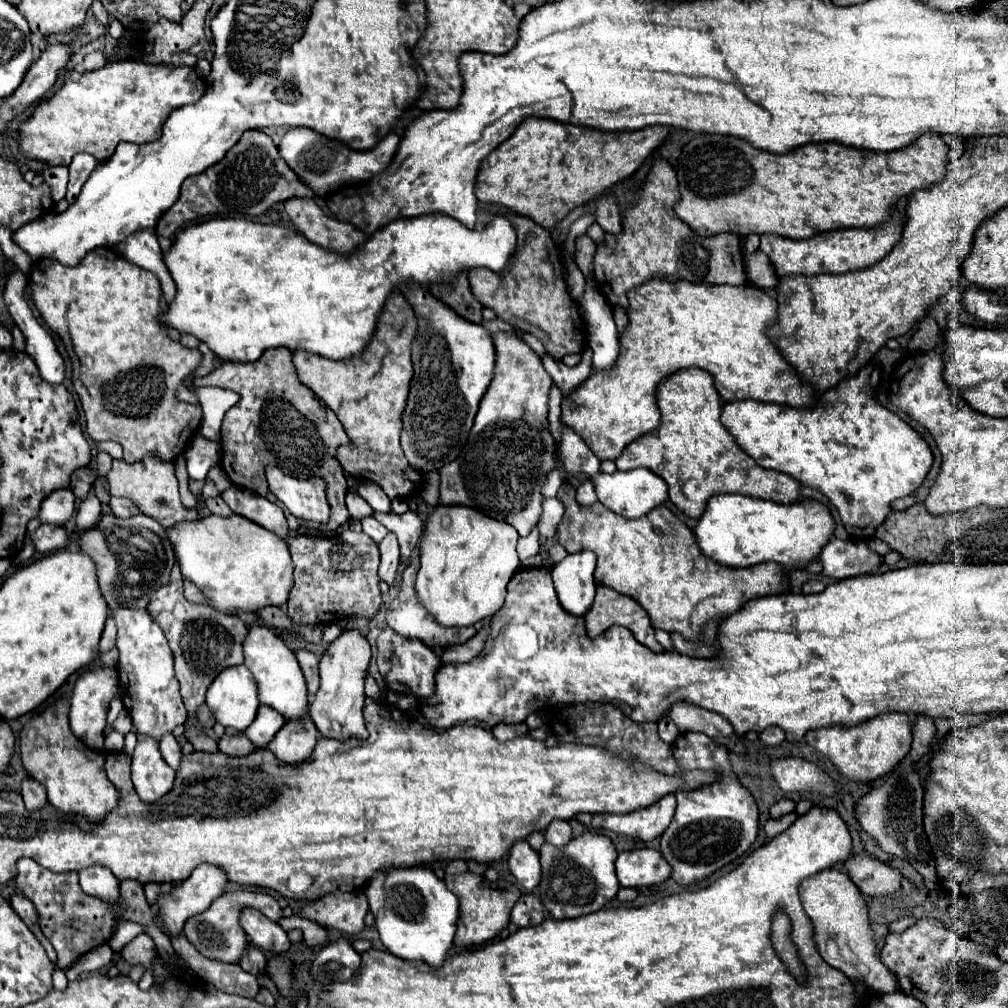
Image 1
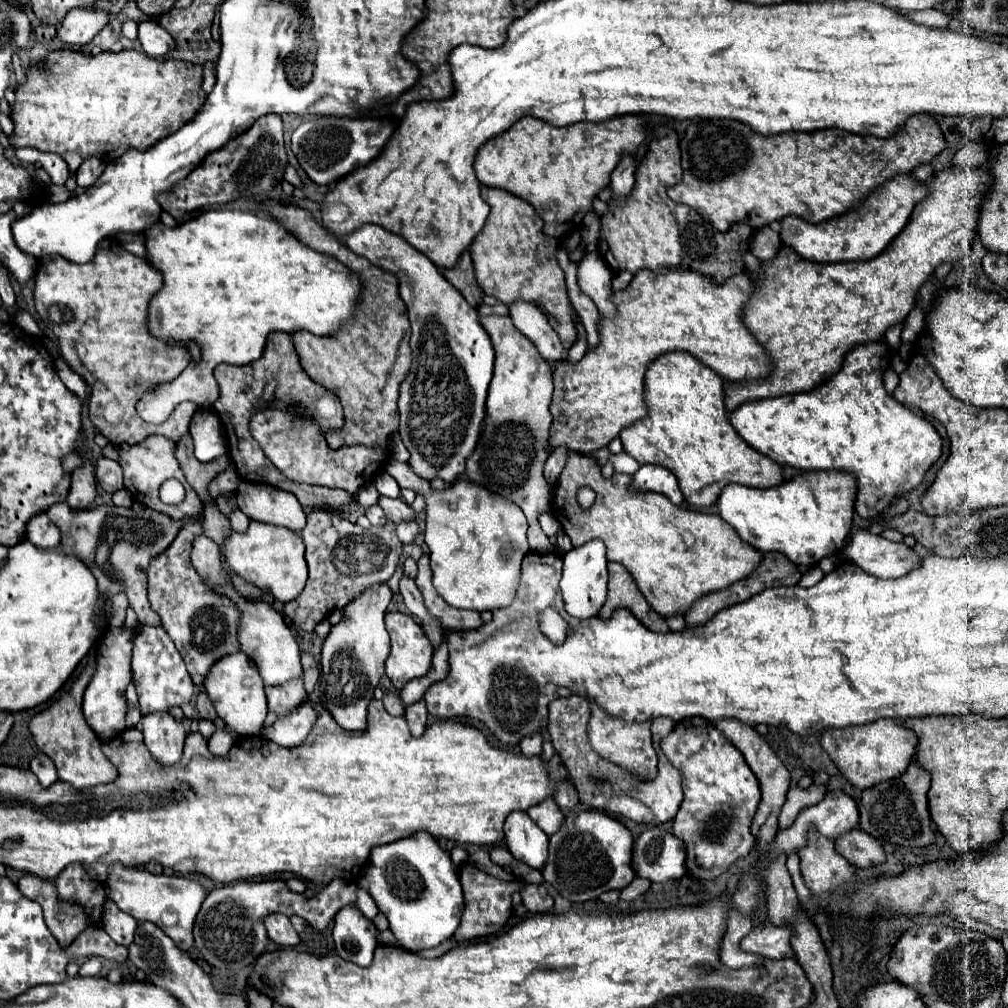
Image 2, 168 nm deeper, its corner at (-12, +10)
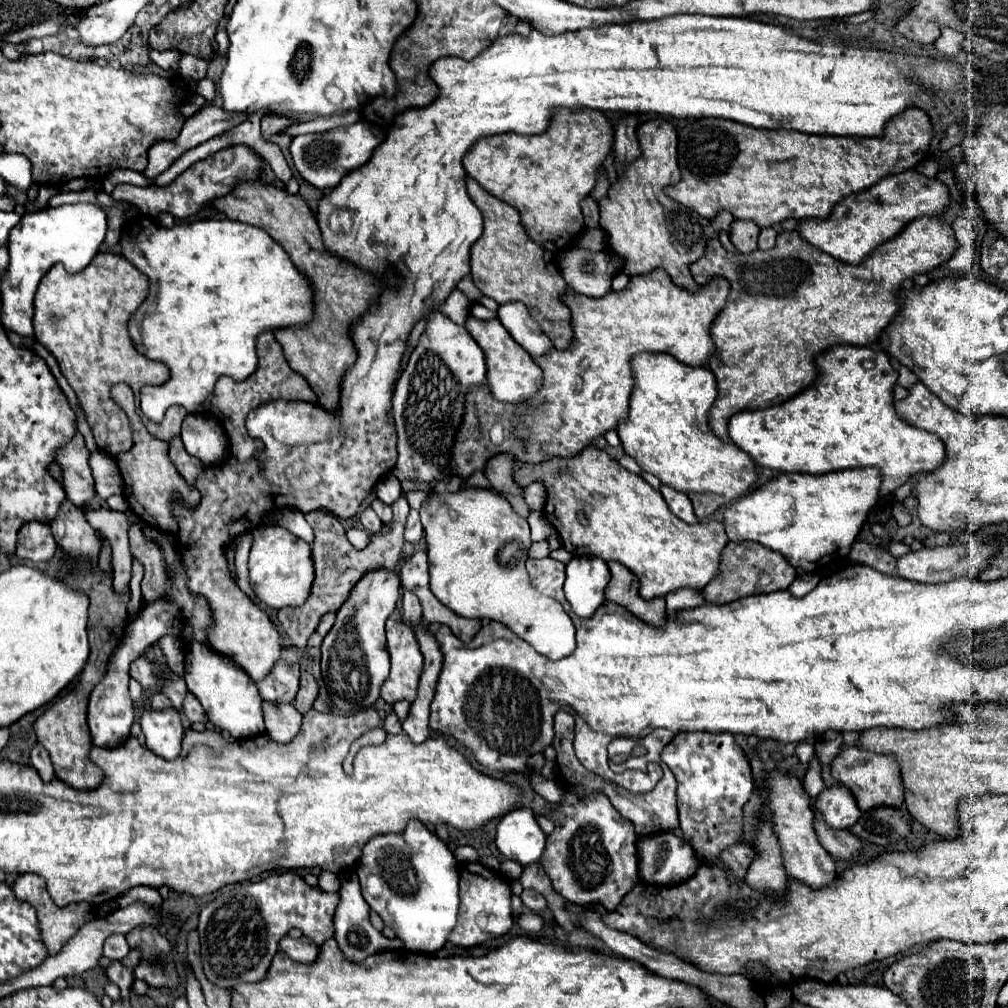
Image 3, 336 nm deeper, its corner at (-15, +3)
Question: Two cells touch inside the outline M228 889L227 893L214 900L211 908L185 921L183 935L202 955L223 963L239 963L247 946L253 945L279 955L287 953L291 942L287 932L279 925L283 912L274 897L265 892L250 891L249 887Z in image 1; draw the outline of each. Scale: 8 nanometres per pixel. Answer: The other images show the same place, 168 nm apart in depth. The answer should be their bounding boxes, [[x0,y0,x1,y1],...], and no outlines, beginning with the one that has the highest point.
[[183,887,283,963],[239,907,291,955]]

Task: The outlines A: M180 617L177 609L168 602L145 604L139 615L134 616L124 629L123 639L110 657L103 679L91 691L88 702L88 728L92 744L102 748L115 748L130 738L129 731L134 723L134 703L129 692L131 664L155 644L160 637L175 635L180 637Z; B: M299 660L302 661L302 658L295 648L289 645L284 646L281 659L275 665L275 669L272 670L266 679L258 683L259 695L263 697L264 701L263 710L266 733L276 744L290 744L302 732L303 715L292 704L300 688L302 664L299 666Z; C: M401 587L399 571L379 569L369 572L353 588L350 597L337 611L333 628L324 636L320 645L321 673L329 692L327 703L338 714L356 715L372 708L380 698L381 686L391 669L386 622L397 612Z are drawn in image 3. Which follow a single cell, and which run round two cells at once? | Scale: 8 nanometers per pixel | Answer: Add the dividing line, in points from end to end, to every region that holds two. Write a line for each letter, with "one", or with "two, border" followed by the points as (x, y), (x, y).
A: one
B: two, border (264, 701), (276, 704), (291, 703)
C: one

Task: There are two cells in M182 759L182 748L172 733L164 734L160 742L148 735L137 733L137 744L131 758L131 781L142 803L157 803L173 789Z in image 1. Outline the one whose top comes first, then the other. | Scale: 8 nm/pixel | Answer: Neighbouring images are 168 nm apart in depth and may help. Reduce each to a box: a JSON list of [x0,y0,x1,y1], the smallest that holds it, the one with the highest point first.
[[131,733,176,803],[159,733,183,772]]

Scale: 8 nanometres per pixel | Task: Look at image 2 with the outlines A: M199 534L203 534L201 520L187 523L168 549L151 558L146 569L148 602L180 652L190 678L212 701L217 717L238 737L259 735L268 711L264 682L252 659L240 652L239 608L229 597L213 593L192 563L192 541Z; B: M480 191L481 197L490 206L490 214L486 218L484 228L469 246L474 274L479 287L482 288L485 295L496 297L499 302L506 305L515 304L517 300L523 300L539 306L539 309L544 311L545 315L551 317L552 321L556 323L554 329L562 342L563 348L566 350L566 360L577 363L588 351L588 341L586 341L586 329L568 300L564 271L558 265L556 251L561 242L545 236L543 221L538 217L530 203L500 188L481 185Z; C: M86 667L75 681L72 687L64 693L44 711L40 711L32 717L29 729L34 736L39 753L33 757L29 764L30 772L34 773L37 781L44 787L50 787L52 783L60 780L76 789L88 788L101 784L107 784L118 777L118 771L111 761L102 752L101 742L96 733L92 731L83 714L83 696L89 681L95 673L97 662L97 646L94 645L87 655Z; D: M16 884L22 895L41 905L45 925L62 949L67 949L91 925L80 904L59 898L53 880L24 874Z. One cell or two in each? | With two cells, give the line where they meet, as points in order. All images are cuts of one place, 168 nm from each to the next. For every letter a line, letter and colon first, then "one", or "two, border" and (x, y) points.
A: two, border (239, 652), (228, 652), (223, 655), (210, 668), (203, 678), (202, 685), (199, 687)
B: two, border (574, 311), (572, 313), (572, 321), (576, 330), (576, 339), (566, 351)
C: two, border (39, 752), (43, 752), (53, 762), (58, 779)
D: one

